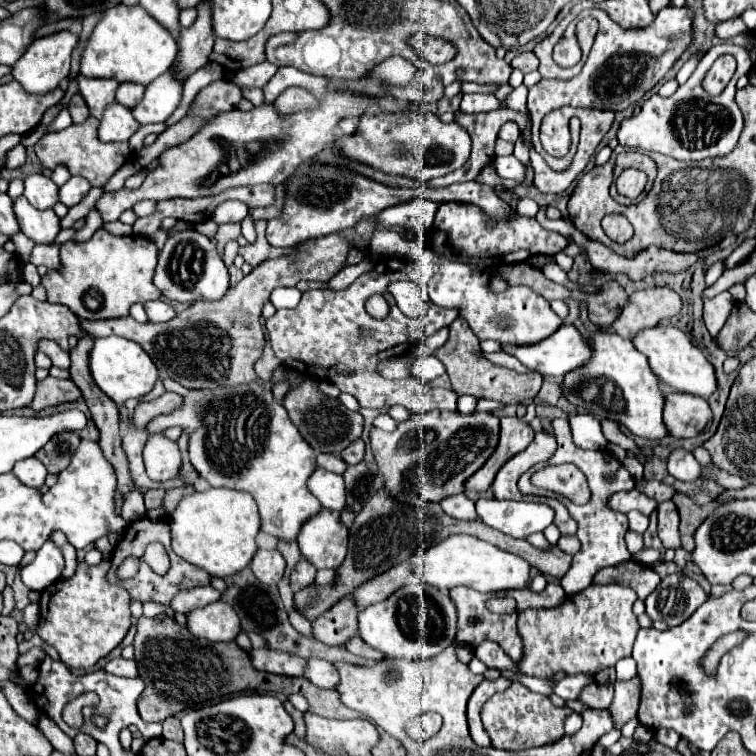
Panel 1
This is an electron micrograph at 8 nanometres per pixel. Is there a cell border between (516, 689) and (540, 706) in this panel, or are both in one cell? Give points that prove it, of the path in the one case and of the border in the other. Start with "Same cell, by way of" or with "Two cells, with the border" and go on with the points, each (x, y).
Same cell, by way of (524, 700)

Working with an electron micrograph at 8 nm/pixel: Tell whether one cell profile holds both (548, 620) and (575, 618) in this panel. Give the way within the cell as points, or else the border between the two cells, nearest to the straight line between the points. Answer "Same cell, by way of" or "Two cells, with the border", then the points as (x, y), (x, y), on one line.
Same cell, by way of (562, 621)

